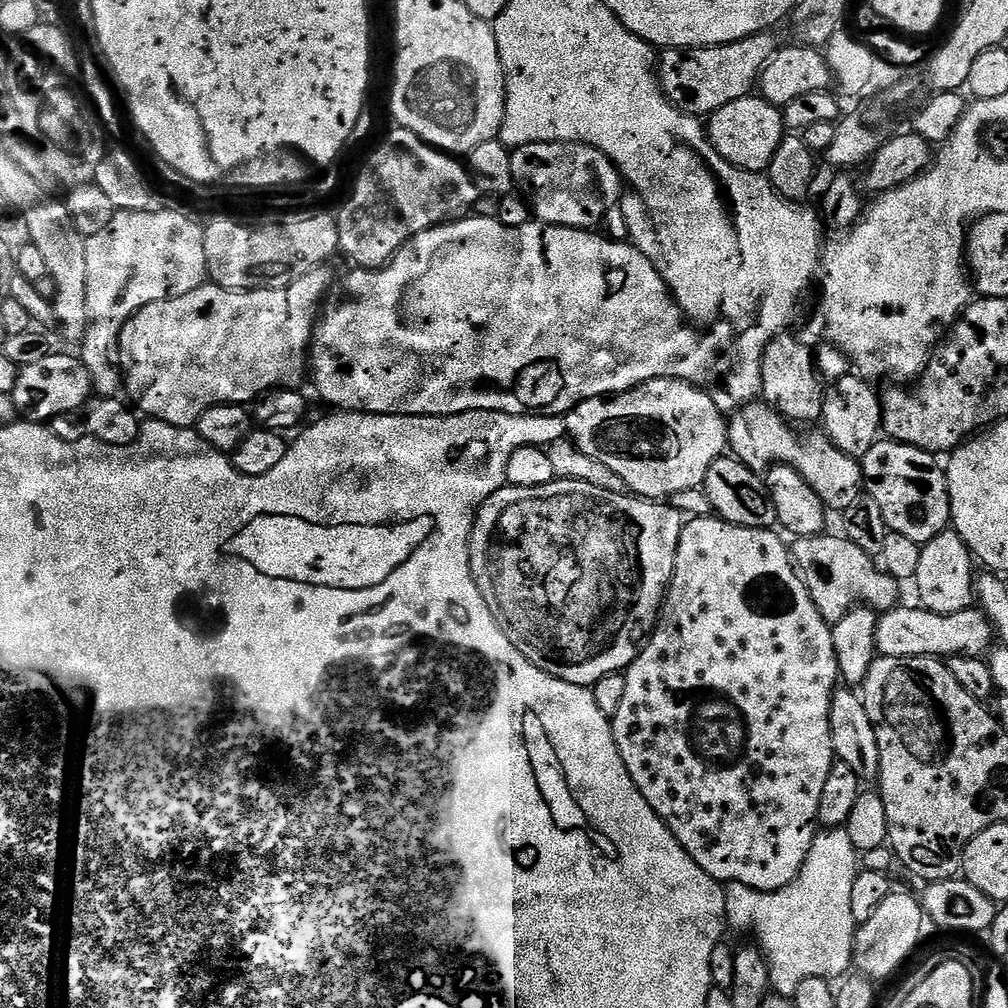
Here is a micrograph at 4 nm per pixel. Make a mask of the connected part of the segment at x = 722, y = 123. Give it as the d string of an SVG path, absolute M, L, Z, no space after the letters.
M759 94L743 96L738 102L730 102L707 117L708 140L730 162L733 168L741 172L767 173L768 163L774 158L778 146L784 141L786 129L784 113L777 105L771 104Z

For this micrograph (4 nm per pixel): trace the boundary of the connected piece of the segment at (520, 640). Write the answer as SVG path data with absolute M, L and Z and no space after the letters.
M557 478L546 486L533 488L505 486L499 488L482 505L476 514L476 523L472 525L472 545L470 546L472 577L482 598L486 598L486 606L490 606L490 614L494 614L494 622L531 664L562 682L591 688L602 678L615 672L623 673L629 668L635 662L642 645L652 635L660 618L668 586L672 582L676 551L685 523L684 513L672 507L671 503L646 500L635 494L602 490L598 486L590 486L590 482Z

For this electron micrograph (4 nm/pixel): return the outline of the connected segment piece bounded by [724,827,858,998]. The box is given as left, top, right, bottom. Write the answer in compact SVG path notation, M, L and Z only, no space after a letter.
M847 827L830 828L816 835L810 854L806 854L806 862L802 862L802 870L796 875L794 882L773 892L759 892L741 884L725 887L727 927L737 928L740 932L752 932L756 939L753 940L755 947L768 960L768 983L775 995L795 997L798 986L802 986L806 978L831 981L832 976L843 977L848 972L847 968L853 967L852 947L856 941L858 925L854 913L850 911L850 893L854 890L854 878L858 871L856 859L858 853L850 842Z

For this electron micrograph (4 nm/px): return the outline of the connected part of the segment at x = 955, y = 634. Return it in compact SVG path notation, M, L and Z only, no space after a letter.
M897 606L883 613L876 622L876 651L890 658L911 656L979 656L993 647L994 629L988 615L973 606L958 614L934 614L925 608Z

